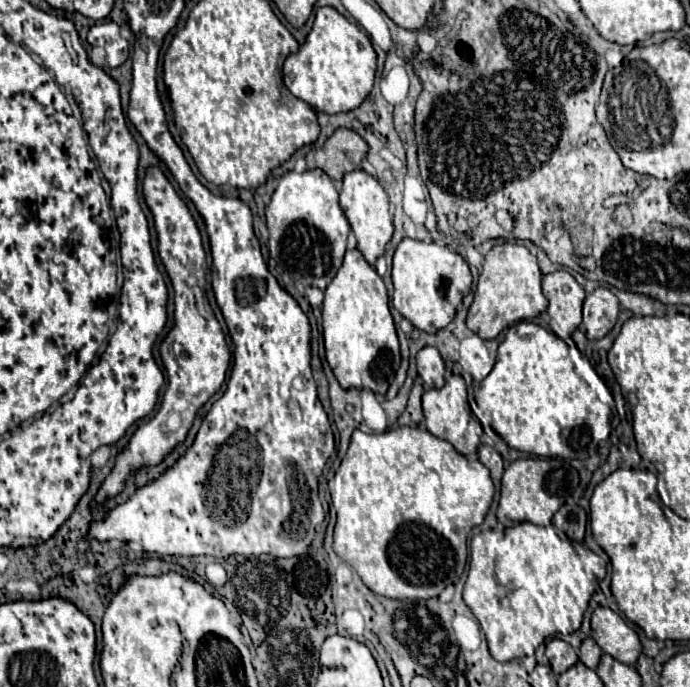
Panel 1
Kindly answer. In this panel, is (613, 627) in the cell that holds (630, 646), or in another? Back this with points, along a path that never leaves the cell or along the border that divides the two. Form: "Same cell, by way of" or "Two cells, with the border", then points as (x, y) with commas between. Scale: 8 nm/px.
Same cell, by way of (622, 646)

